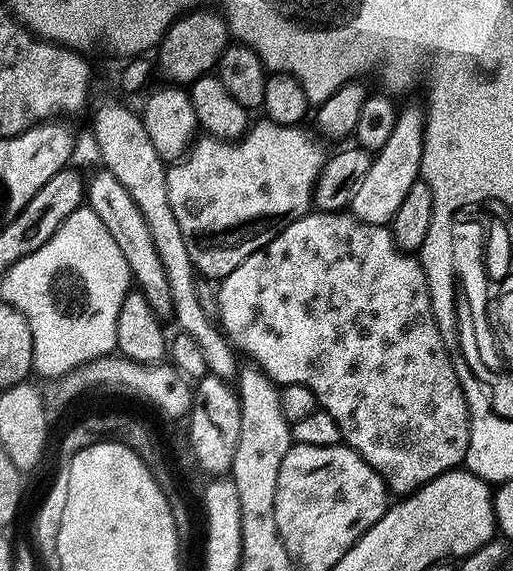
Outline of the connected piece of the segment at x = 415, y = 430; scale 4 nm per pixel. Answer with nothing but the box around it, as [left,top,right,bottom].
[216,211,469,495]

